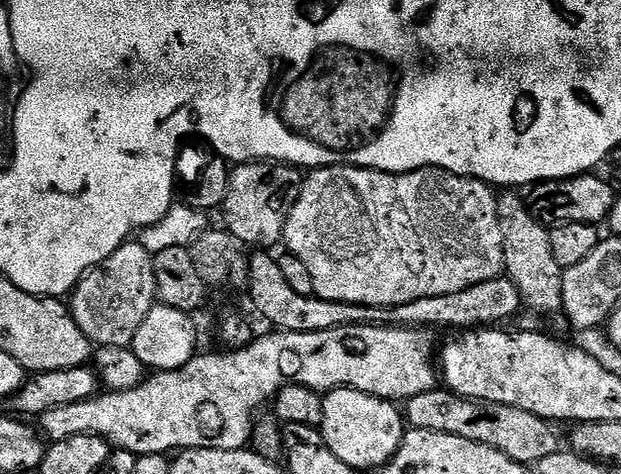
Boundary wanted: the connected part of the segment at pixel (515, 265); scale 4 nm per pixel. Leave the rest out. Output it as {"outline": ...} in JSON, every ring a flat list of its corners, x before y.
{"outline":[[504,191,496,202,498,223,502,227,504,244,504,273,518,287,525,310,536,313,557,313,564,308,562,303,562,279,564,270,554,263,554,251,550,248,550,232,543,221,536,221,519,192]]}

